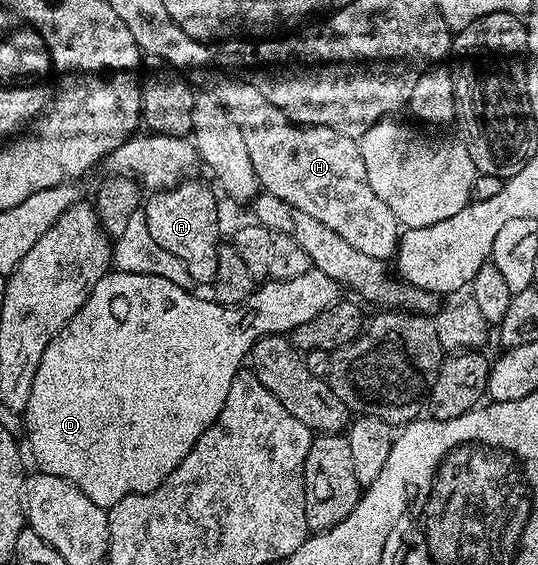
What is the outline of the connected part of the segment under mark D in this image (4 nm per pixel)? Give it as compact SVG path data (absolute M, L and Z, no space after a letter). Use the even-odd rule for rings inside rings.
M110 270L91 290L87 302L61 333L47 346L43 354L43 362L39 362L39 370L35 370L35 382L31 386L31 398L23 413L23 428L29 431L29 444L33 447L33 456L37 459L36 467L43 472L50 472L67 482L71 482L91 502L100 508L110 509L128 496L142 496L145 492L154 492L191 454L195 442L199 442L202 434L213 425L215 418L223 410L227 394L231 390L231 382L237 373L242 371L252 342L247 342L249 320L241 320L241 306L234 306L229 312L217 312L217 301L212 298L204 300L196 296L196 291L175 286L167 278L159 278L151 274L131 274Z

